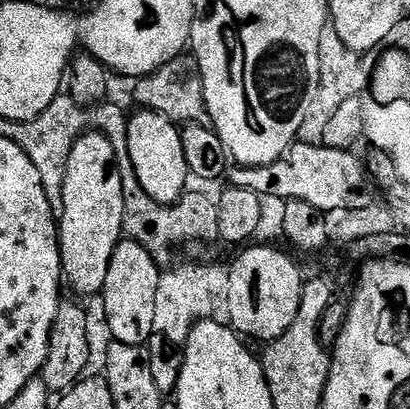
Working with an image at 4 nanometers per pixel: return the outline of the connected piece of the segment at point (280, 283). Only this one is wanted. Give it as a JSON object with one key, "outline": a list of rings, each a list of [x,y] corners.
{"outline":[[[255,246],[244,247],[235,265],[229,268],[229,324],[240,337],[252,336],[255,340],[270,342],[293,326],[293,318],[297,318],[301,306],[305,276],[285,253],[275,248],[251,247]]]}

